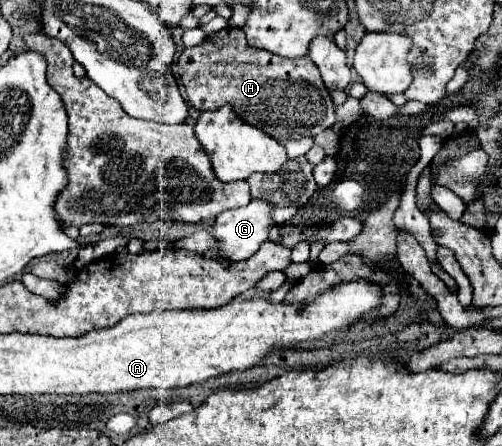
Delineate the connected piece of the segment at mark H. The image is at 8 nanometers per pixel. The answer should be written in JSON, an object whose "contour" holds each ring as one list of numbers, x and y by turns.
{"contour":[[226,27,192,49,184,49,178,69,186,95,198,111,216,111,224,103,248,125,262,129,278,143,314,137,336,123,334,103,310,57,286,59,250,47,242,29]]}

